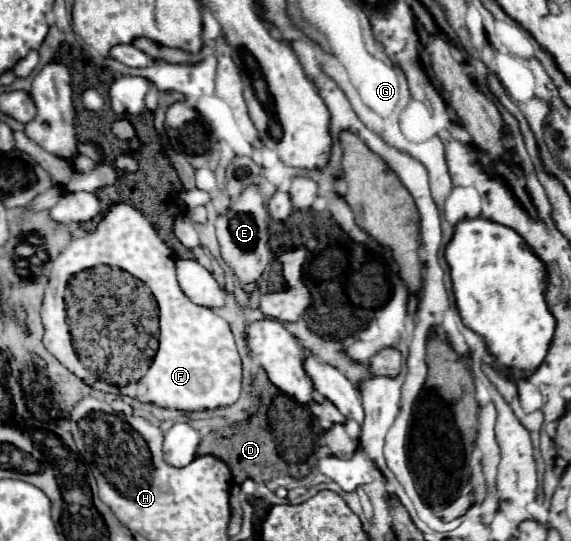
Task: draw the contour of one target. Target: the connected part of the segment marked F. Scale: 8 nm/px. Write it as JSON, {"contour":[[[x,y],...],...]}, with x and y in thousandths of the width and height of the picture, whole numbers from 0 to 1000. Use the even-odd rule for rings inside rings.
{"contour":[[[200,377],[193,392],[179,403],[165,429],[137,429],[130,440],[95,481],[88,521],[77,543],[74,562],[74,595],[81,606],[77,636],[81,643],[140,702],[172,717],[179,725],[221,728],[242,736],[245,743],[266,743],[284,754],[308,754],[308,758],[364,758],[403,750],[420,732],[420,702],[424,702],[424,669],[413,647],[410,621],[403,603],[392,588],[378,584],[368,569],[340,562],[312,529],[308,518],[308,473],[305,466],[280,444],[266,414],[228,377]],[[172,488],[207,492],[231,510],[245,514],[270,543],[277,569],[280,569],[280,643],[270,658],[270,669],[256,695],[249,695],[238,710],[221,710],[214,717],[186,710],[161,695],[126,640],[123,606],[116,595],[116,569],[112,569],[112,532],[123,510],[165,495]]]}

